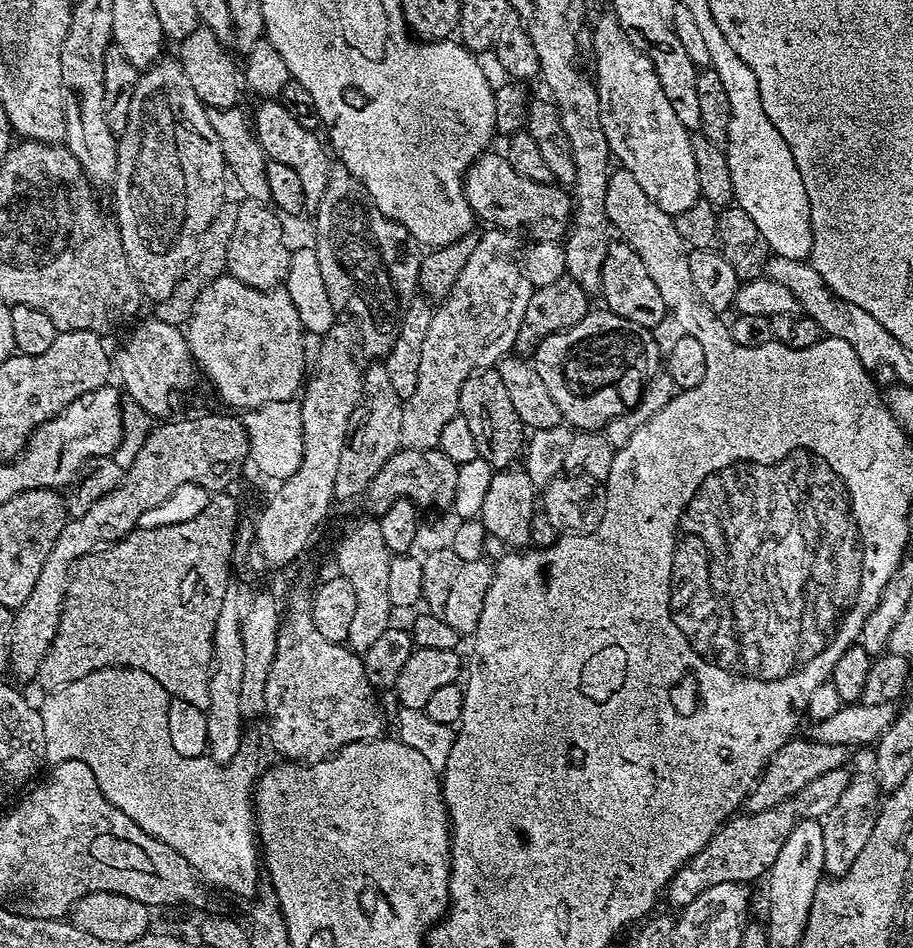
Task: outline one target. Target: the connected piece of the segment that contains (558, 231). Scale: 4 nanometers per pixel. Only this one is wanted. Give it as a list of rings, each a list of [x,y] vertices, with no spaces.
[[[489,150],[479,156],[464,178],[464,193],[466,194],[472,215],[477,221],[485,220],[485,225],[497,226],[508,230],[524,227],[532,235],[533,241],[565,239],[572,223],[574,200],[568,196],[563,187],[549,182],[543,184],[537,180],[526,178],[510,166],[510,162],[495,150]]]

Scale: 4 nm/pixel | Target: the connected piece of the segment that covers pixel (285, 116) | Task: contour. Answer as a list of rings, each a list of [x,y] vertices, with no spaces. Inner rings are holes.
[[[276,98],[265,99],[257,106],[256,116],[254,112],[254,131],[256,140],[269,160],[292,167],[298,173],[298,178],[302,178],[304,203],[309,209],[315,210],[320,205],[322,194],[326,194],[326,182],[330,182],[330,174],[334,167],[333,157],[325,141],[321,137],[320,141],[316,132],[301,126],[294,119],[294,114],[290,114],[290,110],[286,110],[286,106]]]

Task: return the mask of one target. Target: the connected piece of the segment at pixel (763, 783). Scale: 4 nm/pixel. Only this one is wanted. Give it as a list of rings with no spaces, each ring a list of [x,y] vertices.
[[[793,738],[783,744],[779,750],[768,760],[763,774],[752,787],[752,792],[746,801],[746,808],[749,812],[767,810],[784,800],[792,800],[799,797],[800,791],[814,778],[826,774],[829,770],[838,770],[845,767],[850,760],[850,748],[846,744],[835,744],[834,742],[818,742],[811,738]]]

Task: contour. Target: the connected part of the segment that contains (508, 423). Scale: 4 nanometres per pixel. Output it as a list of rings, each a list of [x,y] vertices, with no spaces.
[[[495,367],[473,372],[466,378],[460,395],[459,415],[470,422],[474,442],[478,442],[478,457],[485,460],[492,470],[507,470],[521,459],[526,445],[526,426],[518,418],[518,410],[514,410],[510,393]]]

